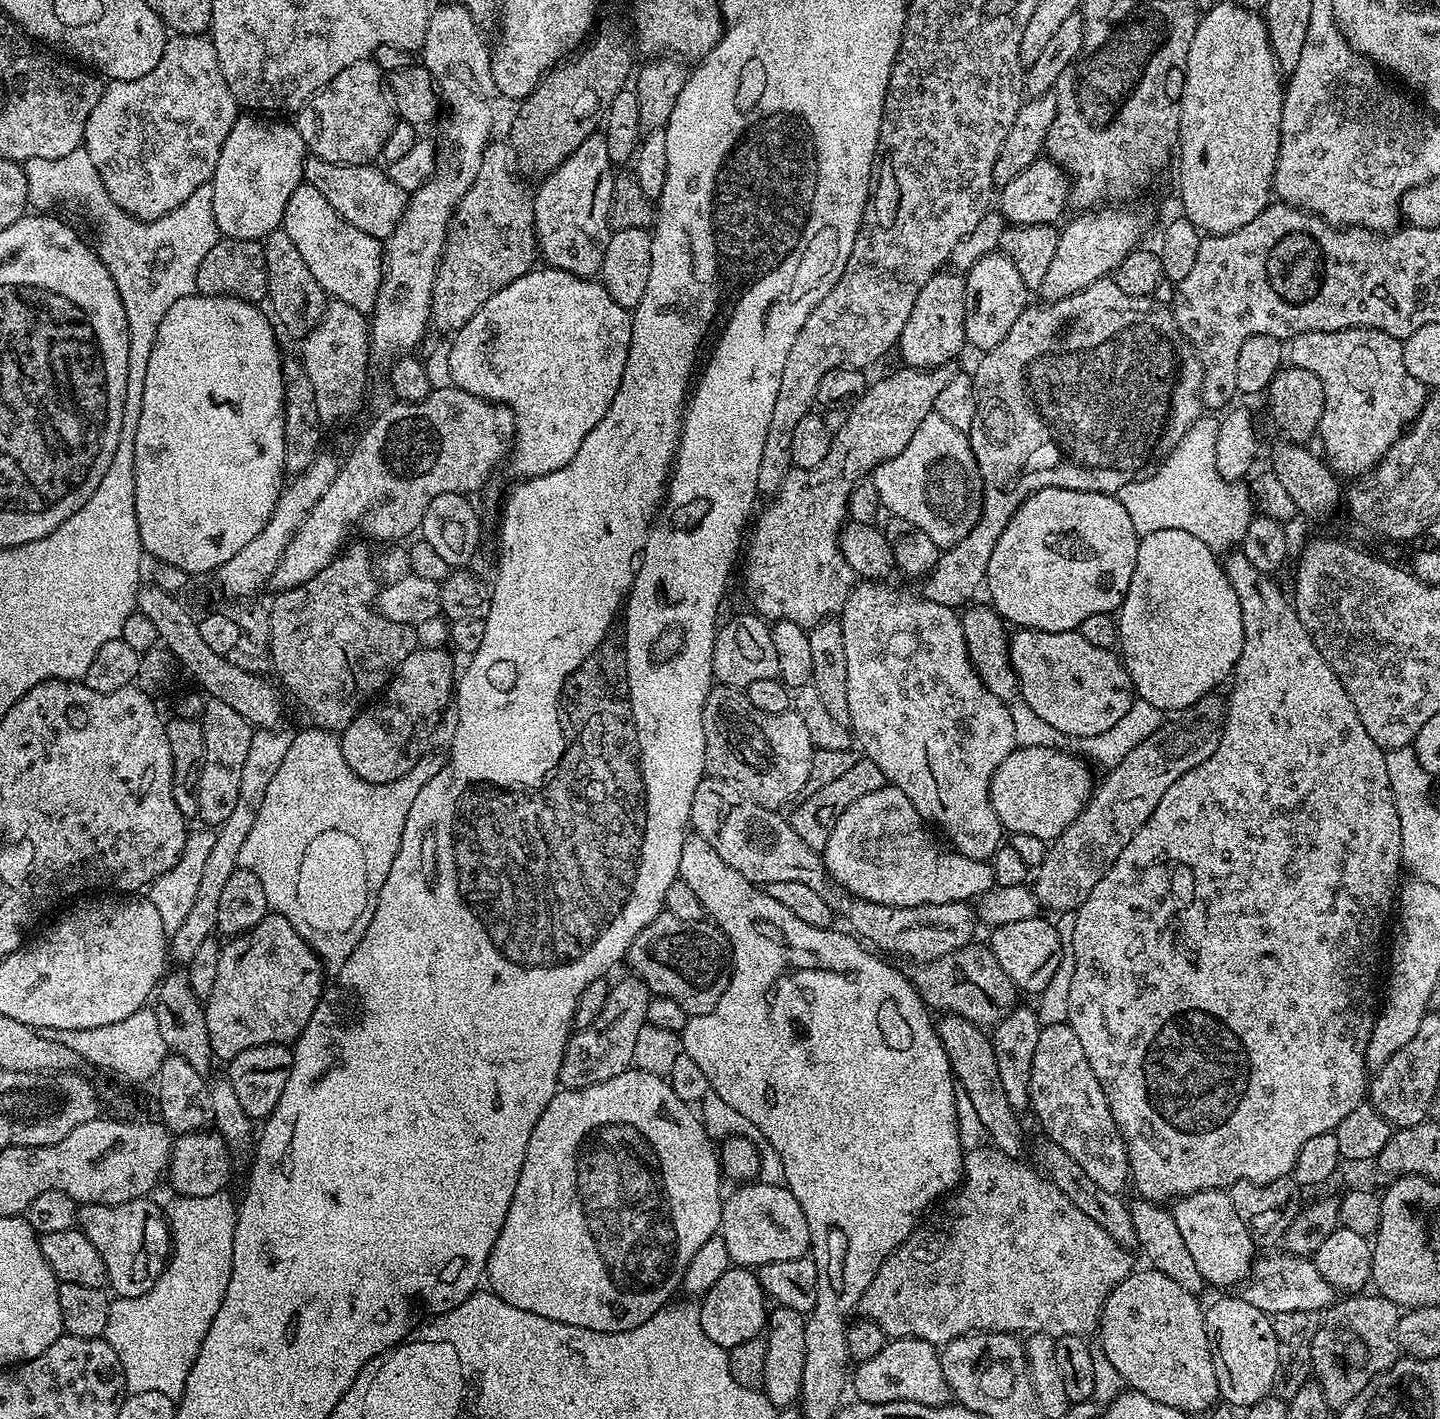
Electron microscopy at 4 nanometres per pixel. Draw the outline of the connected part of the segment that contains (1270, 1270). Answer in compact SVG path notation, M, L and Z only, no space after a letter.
M1280 1250L1277 1256L1263 1256L1253 1263L1247 1280L1242 1284L1243 1298L1250 1302L1250 1306L1258 1306L1258 1310L1269 1314L1290 1310L1320 1314L1332 1307L1338 1293L1330 1286L1330 1282L1326 1282L1326 1278L1322 1278L1322 1274L1318 1274L1315 1259L1294 1256L1287 1250Z

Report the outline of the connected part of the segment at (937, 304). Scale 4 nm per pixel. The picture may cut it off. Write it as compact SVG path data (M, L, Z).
M941 270L922 286L918 299L914 302L914 310L910 310L910 318L906 318L906 326L902 326L902 334L898 341L898 353L905 365L910 368L927 370L943 364L953 363L963 348L964 315L966 314L966 286L964 276L955 270Z

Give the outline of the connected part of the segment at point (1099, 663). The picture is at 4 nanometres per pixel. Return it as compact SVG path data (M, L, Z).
M1022 628L1011 633L1010 651L1012 665L1018 674L1018 682L1020 683L1019 699L1024 700L1026 706L1030 706L1030 710L1034 710L1034 714L1038 714L1038 718L1050 722L1050 726L1054 726L1054 730L1058 730L1066 738L1093 736L1094 734L1102 734L1102 730L1110 730L1110 726L1114 726L1114 722L1119 722L1126 715L1126 710L1130 710L1132 701L1137 699L1136 689L1132 687L1132 679L1124 668L1123 659L1115 651L1107 652L1106 650L1098 650L1098 646L1090 646L1090 642L1086 642L1086 638L1082 638L1079 631L1033 632L1030 628Z

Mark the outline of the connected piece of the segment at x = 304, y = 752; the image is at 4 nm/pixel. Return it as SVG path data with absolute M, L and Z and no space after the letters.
M308 726L305 732L297 731L293 735L290 750L286 750L286 758L282 758L282 767L278 770L278 774L274 774L274 778L266 790L266 799L258 809L258 819L255 820L250 834L246 834L246 842L242 842L242 851L238 853L238 865L250 870L250 874L255 874L258 882L262 882L262 890L266 894L269 909L275 915L286 918L286 922L290 922L290 926L294 926L294 930L298 930L298 934L302 934L302 938L314 949L321 964L326 966L329 973L336 973L341 964L346 962L346 958L350 958L354 946L358 946L358 942L362 942L362 934L366 934L366 926L370 926L370 918L374 918L374 906L378 902L382 882L386 882L386 874L390 874L390 866L394 866L394 858L398 854L398 846L402 842L402 830L406 830L406 818L410 814L410 805L418 795L418 790L422 790L422 786L426 786L426 782L430 782L430 778L434 778L434 774L438 774L438 770L442 770L445 759L443 751L436 753L425 751L420 759L414 762L412 769L406 774L402 774L402 778L389 784L371 784L358 778L358 774L354 774L354 770L350 770L346 758L342 758L342 746L337 733L330 732L326 728Z

